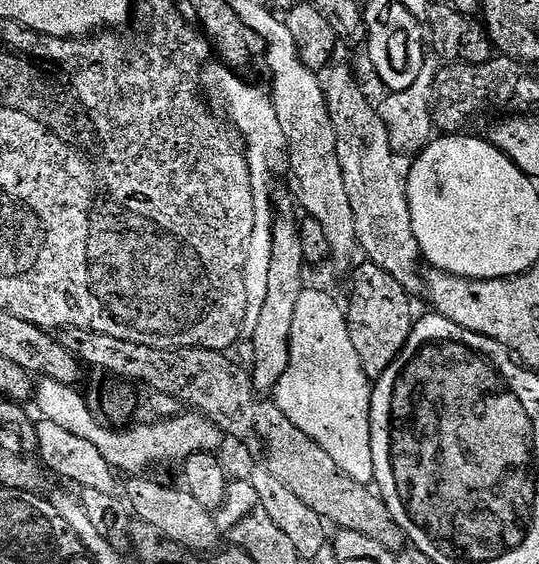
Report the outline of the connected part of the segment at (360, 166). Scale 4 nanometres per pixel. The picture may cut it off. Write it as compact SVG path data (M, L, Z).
M339 67L325 79L325 90L337 139L341 177L345 177L345 193L349 193L349 205L353 208L357 245L366 250L373 265L385 269L408 295L418 296L418 291L420 294L424 290L425 279L421 271L419 275L421 256L409 213L407 171L399 168L400 160L392 152L392 142L378 110L367 100L347 68Z

